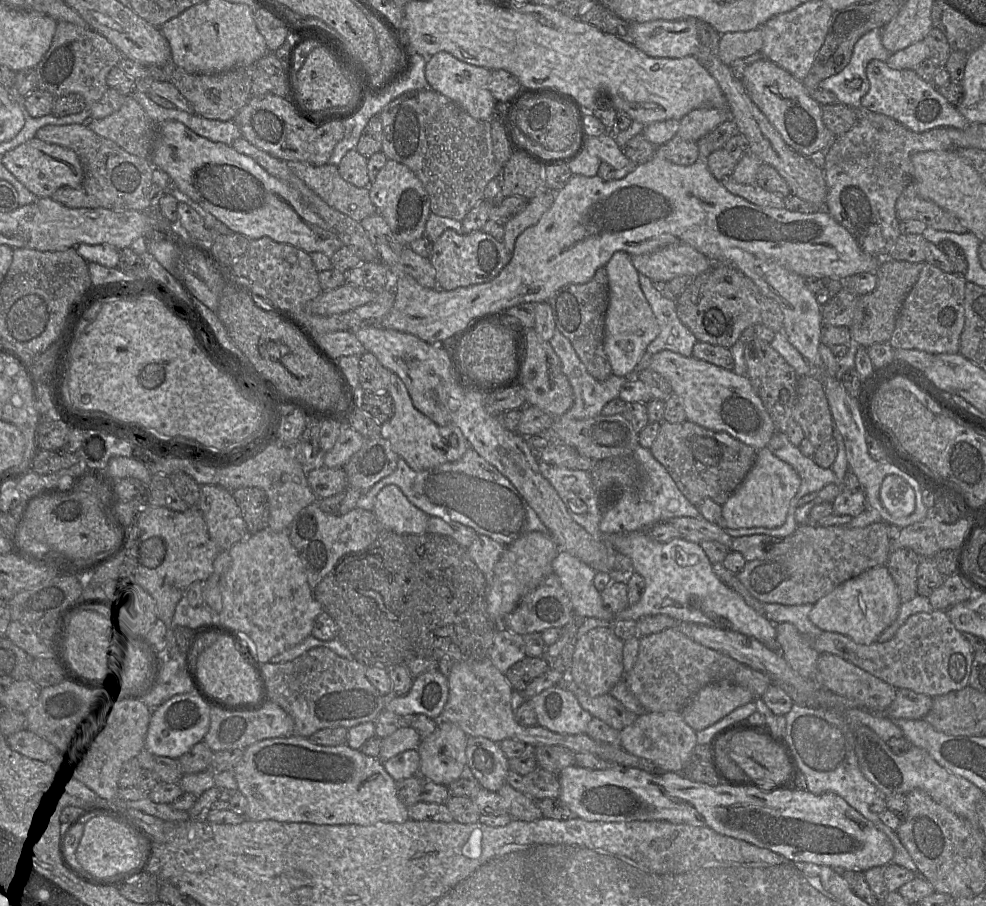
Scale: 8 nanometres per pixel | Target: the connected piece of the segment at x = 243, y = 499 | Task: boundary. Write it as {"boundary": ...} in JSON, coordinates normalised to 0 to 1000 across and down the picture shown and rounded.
{"boundary":[[[248,538],[235,544],[244,562],[253,589],[258,589],[272,582],[273,553],[267,540]]]}

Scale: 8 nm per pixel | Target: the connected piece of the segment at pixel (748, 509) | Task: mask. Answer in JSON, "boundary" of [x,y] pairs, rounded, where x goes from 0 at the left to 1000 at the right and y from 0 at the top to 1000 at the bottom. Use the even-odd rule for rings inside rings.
{"boundary":[[[779,493],[769,497],[766,510],[756,529],[732,557],[732,582],[749,584],[793,581],[811,534],[811,525],[801,512],[786,503]]]}

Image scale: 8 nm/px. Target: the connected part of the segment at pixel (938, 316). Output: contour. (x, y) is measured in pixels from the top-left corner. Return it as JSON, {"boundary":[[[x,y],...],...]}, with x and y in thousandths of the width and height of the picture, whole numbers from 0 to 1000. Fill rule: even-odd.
{"boundary":[[[937,289],[932,307],[911,347],[902,380],[907,385],[929,385],[944,391],[973,390],[974,371],[979,358],[980,312],[978,304],[959,301]]]}

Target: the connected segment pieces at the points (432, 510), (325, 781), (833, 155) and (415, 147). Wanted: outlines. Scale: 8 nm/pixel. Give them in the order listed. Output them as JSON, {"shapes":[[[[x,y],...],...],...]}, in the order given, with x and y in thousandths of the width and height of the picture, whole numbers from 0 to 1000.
{"shapes":[[[[479,493],[461,510],[429,520],[419,519],[405,506],[402,519],[368,544],[361,560],[378,564],[382,545],[395,534],[404,536],[414,552],[433,568],[468,577],[511,603],[542,586],[559,592],[523,538]]],[[[302,811],[269,816],[247,828],[236,853],[240,873],[251,882],[248,901],[252,905],[377,911],[384,907],[409,908],[415,904],[414,891],[403,879],[402,862],[390,850],[384,836],[371,833],[352,820],[329,823]]],[[[870,132],[837,167],[835,188],[839,217],[836,232],[867,263],[877,279],[902,284],[914,259],[909,222],[925,202],[924,173],[931,168],[967,164],[961,142],[953,140],[928,147],[911,135],[906,142],[889,142],[878,132]]],[[[440,99],[412,102],[392,115],[386,123],[385,127],[388,140],[386,167],[391,171],[392,175],[397,175],[410,181],[415,187],[417,187],[420,192],[426,198],[436,220],[436,234],[447,240],[454,240],[457,242],[469,244],[474,235],[489,220],[491,220],[491,210],[494,203],[499,198],[507,194],[508,183],[506,182],[500,170],[497,132],[481,131],[471,120],[469,120],[452,106]]]]}

